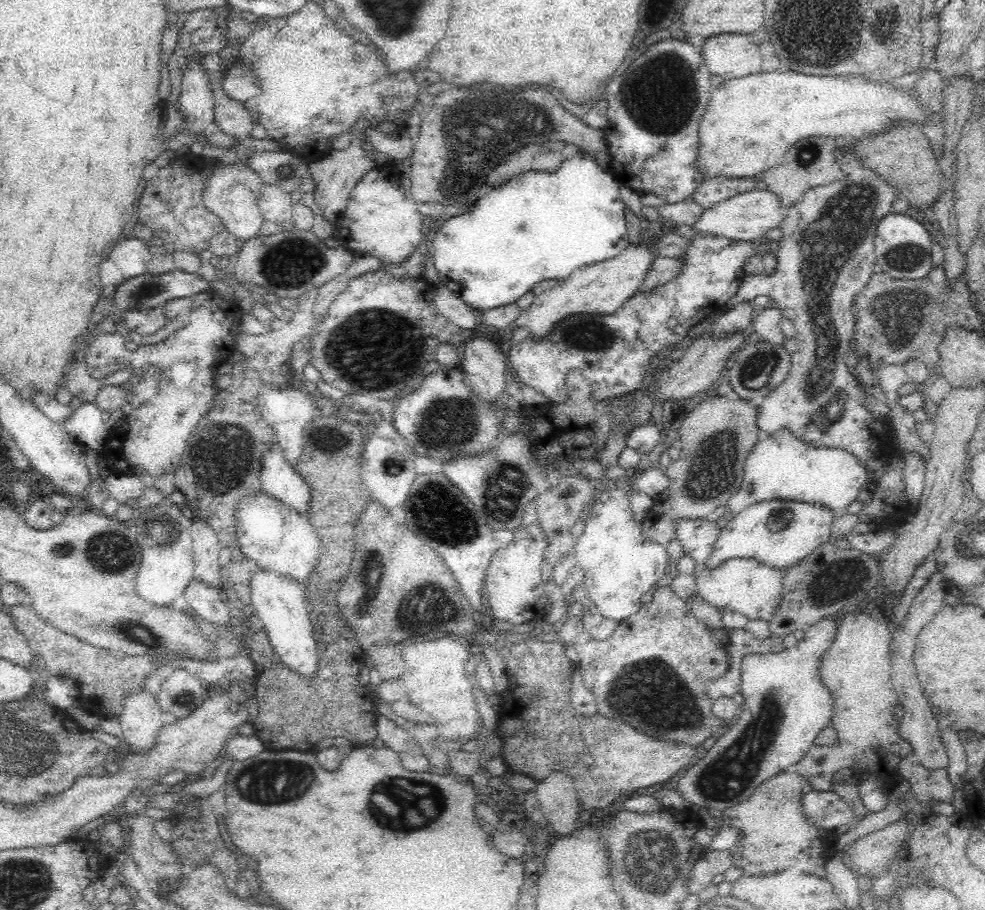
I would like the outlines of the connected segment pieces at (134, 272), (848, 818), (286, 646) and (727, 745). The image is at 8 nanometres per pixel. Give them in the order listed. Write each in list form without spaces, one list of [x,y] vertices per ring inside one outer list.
[[[131,237],[109,247],[110,260],[122,270],[124,278],[134,278],[145,274],[151,262],[148,245],[136,237]]]
[[[812,789],[800,798],[802,813],[808,821],[824,830],[844,834],[857,822],[851,806],[834,791]]]
[[[253,567],[250,580],[251,603],[257,613],[259,625],[268,635],[273,651],[292,671],[303,678],[314,678],[318,675],[317,641],[312,635],[313,626],[304,601],[305,585],[292,582],[283,574],[268,572]]]
[[[841,612],[810,625],[805,629],[803,639],[797,641],[793,648],[785,648],[776,654],[746,654],[742,658],[740,672],[744,703],[737,714],[736,723],[722,734],[706,756],[678,780],[677,791],[686,802],[720,811],[732,808],[747,801],[762,782],[791,770],[793,765],[807,755],[814,746],[813,742],[818,733],[824,727],[830,726],[829,718],[833,715],[834,702],[827,686],[821,681],[819,664],[824,651],[827,651],[834,642],[840,616]]]

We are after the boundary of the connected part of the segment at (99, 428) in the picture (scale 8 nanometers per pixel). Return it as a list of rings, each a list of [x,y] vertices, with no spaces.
[[[95,402],[82,403],[70,418],[64,420],[63,428],[73,441],[86,449],[94,449],[95,452],[103,449],[109,433]]]

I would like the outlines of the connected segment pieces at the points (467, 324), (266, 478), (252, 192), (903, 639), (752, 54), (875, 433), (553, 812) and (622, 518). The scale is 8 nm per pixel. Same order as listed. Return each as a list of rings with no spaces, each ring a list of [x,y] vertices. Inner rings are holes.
[[[448,286],[435,289],[433,301],[440,314],[444,315],[451,323],[462,329],[475,330],[476,316],[474,311],[456,295]]]
[[[272,446],[274,450],[264,454],[259,480],[261,491],[270,498],[298,510],[300,514],[306,514],[310,502],[310,488],[300,477],[288,460],[282,456],[282,450]]]
[[[215,161],[211,173],[205,179],[203,205],[221,218],[227,231],[242,241],[260,236],[259,232],[265,221],[257,207],[260,188],[264,184],[260,175],[252,167],[248,167],[247,162],[222,165]]]
[[[938,570],[938,572],[934,572],[930,576],[926,586],[918,592],[907,615],[901,623],[896,625],[896,630],[890,641],[891,681],[896,694],[899,696],[898,703],[903,706],[904,710],[898,726],[898,734],[912,746],[912,758],[915,762],[920,763],[928,770],[946,769],[949,758],[940,735],[942,731],[941,723],[938,723],[932,714],[931,703],[923,693],[918,672],[916,672],[912,658],[917,634],[920,634],[920,630],[924,628],[924,625],[928,624],[934,618],[934,614],[945,606],[944,599],[946,595],[946,580],[944,580],[944,575]]]
[[[718,34],[703,46],[704,64],[724,80],[756,74],[762,68],[763,57],[758,46],[745,34]]]
[[[834,148],[835,159],[844,178],[806,190],[796,201],[795,205],[786,210],[785,218],[780,224],[782,237],[780,242],[774,243],[774,257],[776,269],[772,275],[745,275],[740,282],[738,292],[724,304],[724,310],[732,310],[740,302],[754,300],[756,296],[764,294],[770,296],[784,318],[790,319],[794,325],[795,339],[798,349],[791,354],[791,366],[784,382],[777,386],[758,405],[758,430],[761,435],[771,435],[778,430],[788,430],[798,440],[803,440],[806,426],[813,422],[817,428],[824,431],[824,436],[818,442],[812,442],[816,447],[838,447],[858,458],[862,467],[867,466],[869,459],[881,459],[884,464],[893,456],[896,442],[890,440],[890,426],[886,418],[886,411],[876,413],[868,409],[862,400],[867,394],[864,386],[856,380],[856,376],[846,366],[845,356],[850,349],[854,336],[854,298],[877,271],[875,250],[875,236],[878,222],[892,210],[892,202],[899,198],[896,189],[886,183],[886,179],[876,174],[874,170],[864,168],[860,161],[847,148]],[[828,408],[842,410],[840,418],[829,420]]]
[[[563,770],[553,771],[536,784],[535,795],[543,817],[562,836],[571,835],[581,826],[582,808],[574,790],[576,785],[571,775]]]
[[[621,485],[604,491],[588,513],[589,519],[584,532],[575,540],[574,558],[578,559],[576,566],[580,566],[580,572],[584,574],[586,590],[594,605],[598,606],[602,616],[619,623],[642,608],[641,597],[653,588],[666,573],[672,571],[672,563],[663,546],[644,537],[641,525],[634,520],[627,492]]]

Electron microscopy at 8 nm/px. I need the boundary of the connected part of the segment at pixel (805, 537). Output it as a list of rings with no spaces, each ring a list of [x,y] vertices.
[[[776,501],[756,502],[728,521],[716,538],[710,556],[705,560],[708,570],[714,570],[721,562],[735,558],[755,558],[763,565],[783,572],[791,565],[814,552],[832,533],[836,513],[822,504]]]

